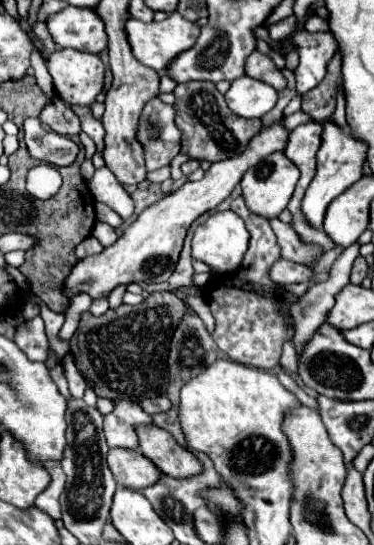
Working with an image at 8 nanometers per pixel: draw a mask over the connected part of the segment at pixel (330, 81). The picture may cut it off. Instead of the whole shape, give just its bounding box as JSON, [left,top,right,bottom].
[301,53,341,121]

